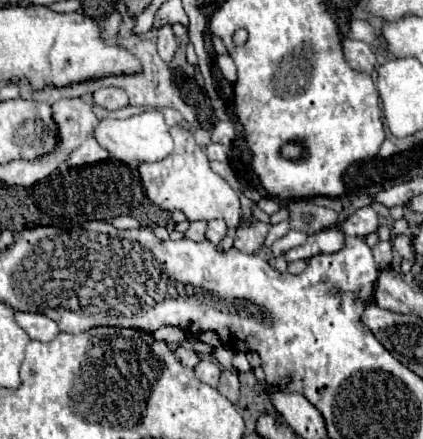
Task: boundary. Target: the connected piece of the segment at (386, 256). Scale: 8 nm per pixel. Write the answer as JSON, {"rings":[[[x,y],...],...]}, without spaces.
{"rings":[[[378,242],[372,248],[372,252],[374,252],[374,260],[376,260],[380,270],[390,266],[390,262],[392,262],[392,244],[390,242]]]}

